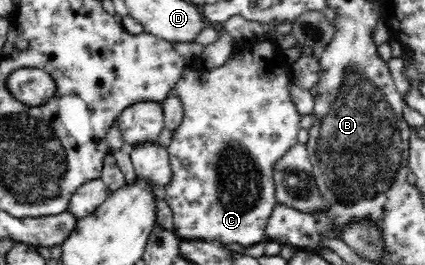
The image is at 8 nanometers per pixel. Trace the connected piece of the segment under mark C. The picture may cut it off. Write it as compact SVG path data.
M252 42L242 43L242 45L238 49L240 57L237 54L235 59L229 59L224 65L214 69L209 69L209 66L203 65L201 57L188 58L184 62L184 73L174 86L174 94L182 101L184 107L184 117L176 130L172 132L171 141L166 146L172 173L169 184L164 186L164 200L170 206L173 213L174 227L172 230L180 239L213 242L224 247L227 244L238 244L241 247L249 248L249 246L266 240L264 234L268 216L272 213L273 207L278 203L273 180L274 166L276 160L280 159L297 142L297 131L302 127L300 125L302 114L297 111L286 89L287 82L291 78L289 65L285 62L283 55L280 54L280 50L275 51L275 55L278 55L278 58L272 59L259 57L255 52L252 52Z

